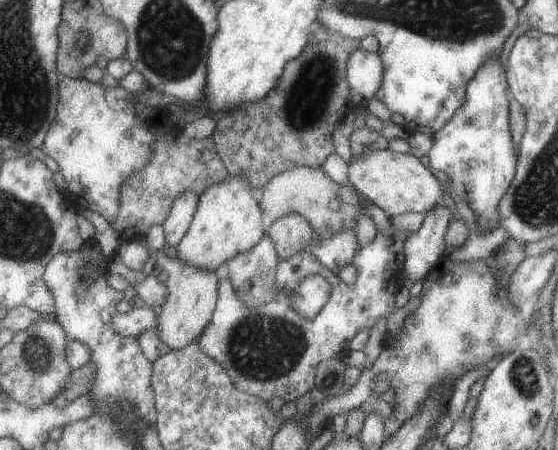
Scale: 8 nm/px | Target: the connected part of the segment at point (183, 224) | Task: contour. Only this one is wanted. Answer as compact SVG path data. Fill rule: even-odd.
M186 191L176 199L173 209L163 225L167 249L170 252L176 250L189 233L199 205L200 195L192 191Z

